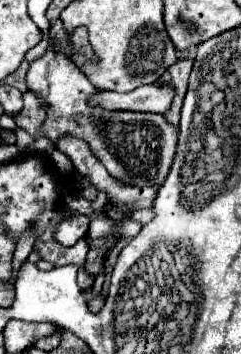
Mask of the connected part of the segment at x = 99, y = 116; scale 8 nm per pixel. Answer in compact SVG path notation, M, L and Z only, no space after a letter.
M53 48L43 58L31 62L27 72L27 88L39 92L47 102L47 118L39 132L57 144L63 136L75 136L89 144L93 156L107 168L107 172L129 186L161 186L169 174L175 146L177 128L165 120L163 114L145 112L113 112L89 102L91 96L99 94L89 78L63 54L55 54Z

